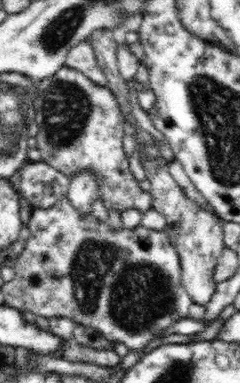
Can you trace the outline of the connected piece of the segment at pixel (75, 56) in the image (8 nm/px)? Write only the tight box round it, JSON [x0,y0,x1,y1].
[65,38,107,86]

